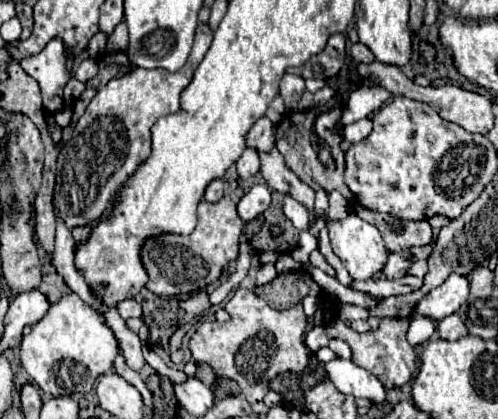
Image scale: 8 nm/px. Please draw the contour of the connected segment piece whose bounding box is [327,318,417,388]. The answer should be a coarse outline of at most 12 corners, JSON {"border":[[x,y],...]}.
{"border":[[337,318],[329,338],[345,340],[351,360],[385,388],[411,380],[417,360],[409,318],[381,318],[359,334]]}

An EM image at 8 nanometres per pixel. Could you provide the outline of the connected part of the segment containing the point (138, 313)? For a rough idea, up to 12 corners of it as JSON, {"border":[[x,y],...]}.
{"border":[[135,300],[119,302],[117,312],[125,320],[140,318],[141,305]]}

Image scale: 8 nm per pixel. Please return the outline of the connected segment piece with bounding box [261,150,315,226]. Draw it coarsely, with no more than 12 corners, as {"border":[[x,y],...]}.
{"border":[[273,150],[261,154],[261,174],[277,192],[291,194],[315,224],[315,190],[301,182]]}

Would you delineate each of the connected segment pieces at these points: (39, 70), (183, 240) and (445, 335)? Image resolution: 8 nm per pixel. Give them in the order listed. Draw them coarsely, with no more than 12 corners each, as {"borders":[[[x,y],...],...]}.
{"borders":[[[53,38],[39,54],[21,60],[41,86],[43,108],[63,106],[65,46]],[[223,196],[201,200],[189,236],[141,246],[147,290],[189,296],[239,254],[243,220]],[[457,314],[439,320],[443,340],[467,336],[467,328]]]}

